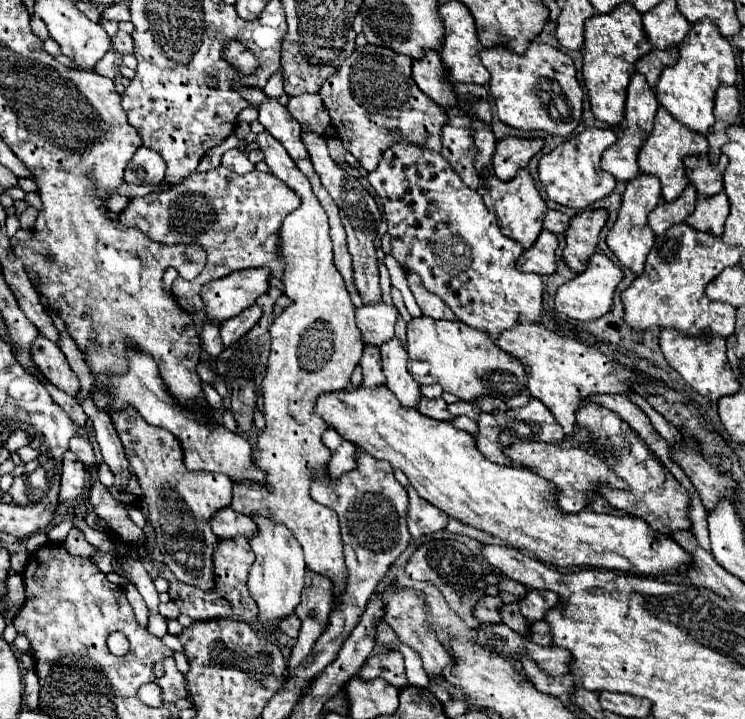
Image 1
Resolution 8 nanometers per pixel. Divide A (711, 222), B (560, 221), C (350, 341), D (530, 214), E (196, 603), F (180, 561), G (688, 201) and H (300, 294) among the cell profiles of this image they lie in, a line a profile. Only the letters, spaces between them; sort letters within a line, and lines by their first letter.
A
B
C H
D
E
F
G

